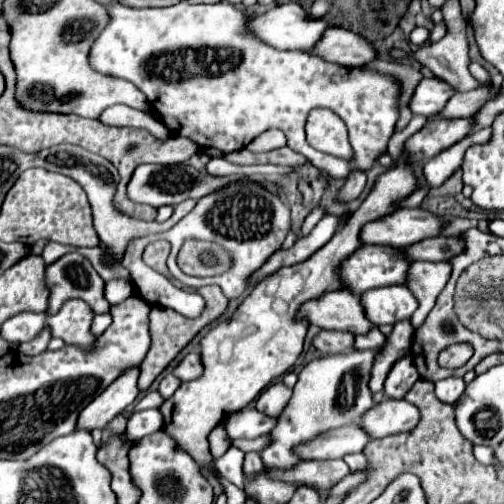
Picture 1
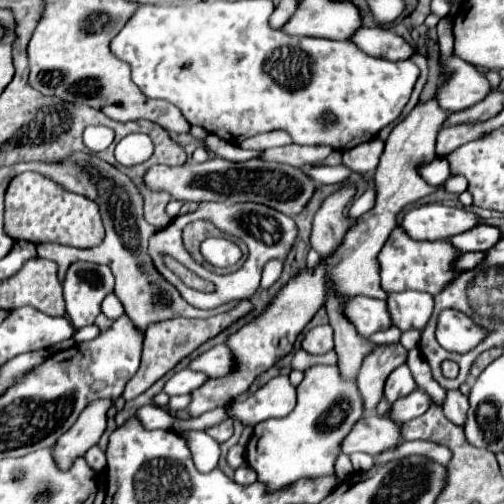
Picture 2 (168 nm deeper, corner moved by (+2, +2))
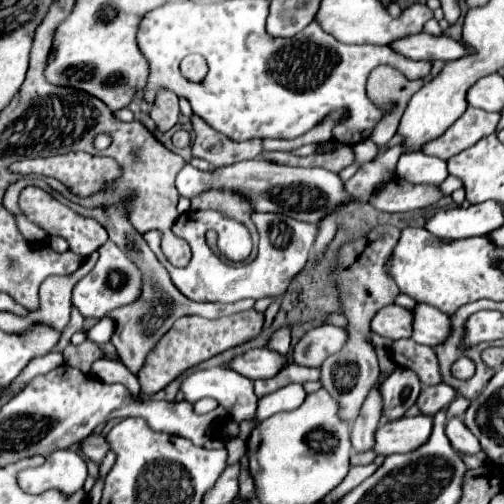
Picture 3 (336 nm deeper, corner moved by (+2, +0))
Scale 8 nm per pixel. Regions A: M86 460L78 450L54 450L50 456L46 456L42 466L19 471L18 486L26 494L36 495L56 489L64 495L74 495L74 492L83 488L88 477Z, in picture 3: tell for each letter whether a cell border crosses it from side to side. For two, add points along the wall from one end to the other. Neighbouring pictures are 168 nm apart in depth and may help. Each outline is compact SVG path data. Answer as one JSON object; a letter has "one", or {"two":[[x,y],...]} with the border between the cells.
{"A":"one"}

